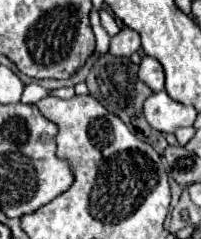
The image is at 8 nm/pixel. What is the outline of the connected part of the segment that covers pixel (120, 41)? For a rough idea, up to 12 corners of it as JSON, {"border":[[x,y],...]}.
{"border":[[128,27],[110,39],[114,57],[130,57],[140,49],[140,35]]}

